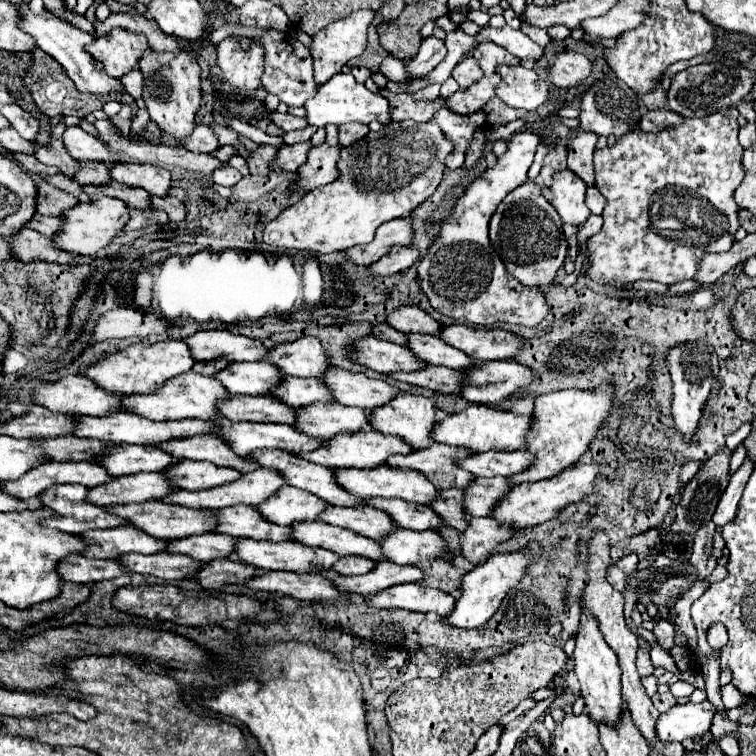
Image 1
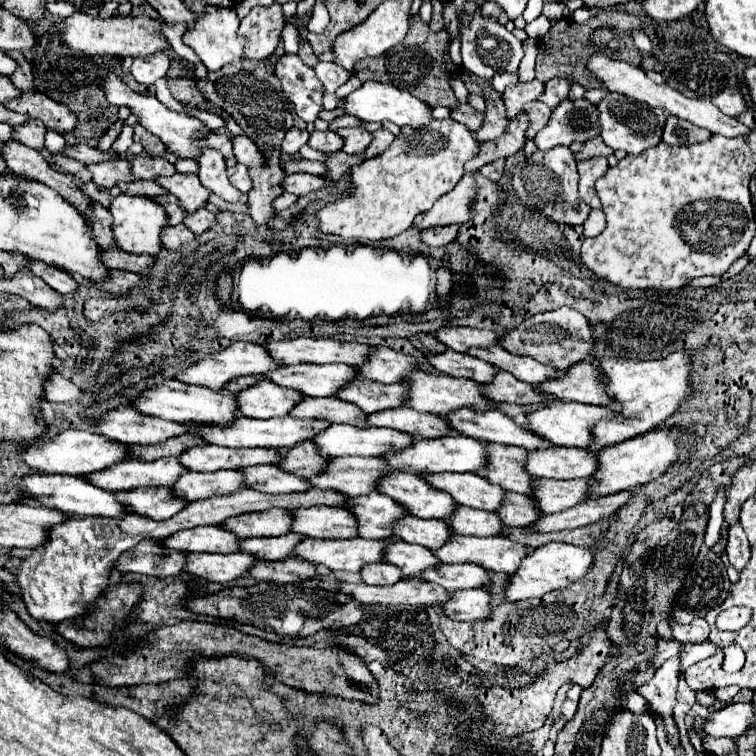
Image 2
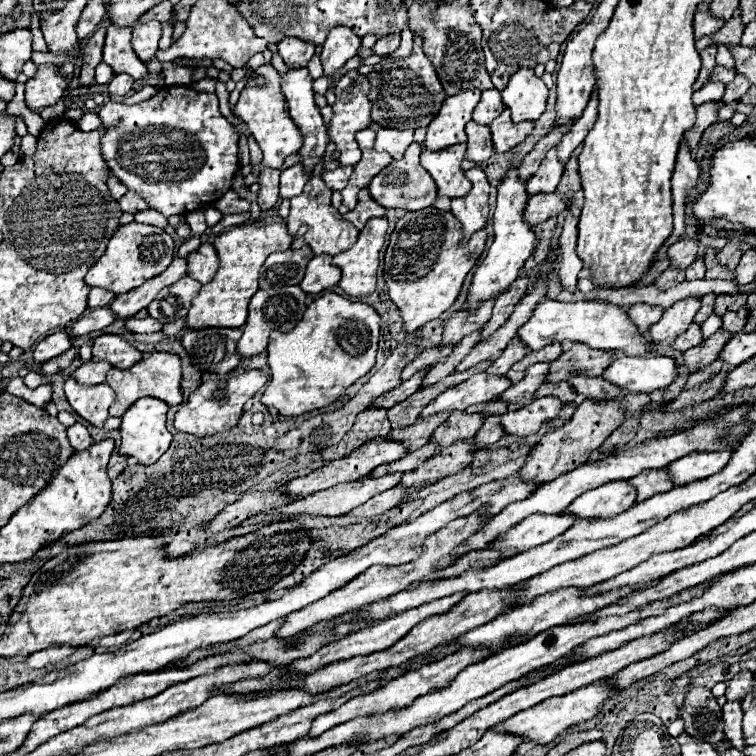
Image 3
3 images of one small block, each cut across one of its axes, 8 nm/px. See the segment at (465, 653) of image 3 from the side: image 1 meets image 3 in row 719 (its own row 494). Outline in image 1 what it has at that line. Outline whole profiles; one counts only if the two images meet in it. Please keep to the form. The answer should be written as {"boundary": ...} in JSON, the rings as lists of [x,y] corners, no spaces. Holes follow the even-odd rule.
{"boundary":[[[254,452],[254,460],[262,460],[264,468],[278,468],[278,472],[286,472],[290,486],[308,490],[334,506],[356,508],[368,504],[364,498],[344,490],[336,480],[336,472],[322,464],[308,462],[290,452]]]}

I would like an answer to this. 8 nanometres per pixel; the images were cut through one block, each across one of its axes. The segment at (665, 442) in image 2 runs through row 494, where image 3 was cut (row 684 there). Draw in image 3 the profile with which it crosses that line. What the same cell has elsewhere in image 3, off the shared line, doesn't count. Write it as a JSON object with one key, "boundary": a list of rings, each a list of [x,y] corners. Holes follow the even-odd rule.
{"boundary":[[[594,682],[586,688],[578,688],[578,690],[570,692],[566,696],[554,696],[550,700],[544,700],[542,704],[536,704],[534,708],[522,710],[504,722],[498,722],[492,728],[494,728],[494,732],[514,732],[514,736],[522,736],[522,740],[530,740],[536,744],[548,744],[558,734],[568,730],[570,726],[594,718],[598,714],[598,708],[604,704],[604,700],[608,700],[614,692],[616,692],[616,688],[610,688],[604,682]]]}

